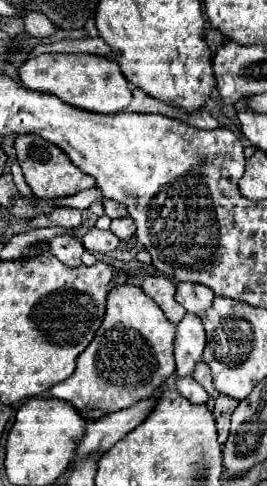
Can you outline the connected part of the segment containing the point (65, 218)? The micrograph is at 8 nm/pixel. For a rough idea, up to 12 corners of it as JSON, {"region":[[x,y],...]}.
{"region":[[55,208],[31,220],[33,228],[81,226],[81,210]]}

